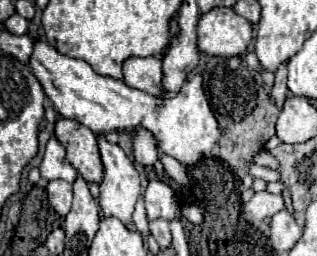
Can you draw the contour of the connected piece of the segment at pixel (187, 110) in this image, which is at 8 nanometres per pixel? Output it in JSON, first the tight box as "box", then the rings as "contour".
{"box":[30,40,222,168],"contour":[[[34,40],[30,68],[42,84],[44,94],[54,104],[54,110],[62,118],[70,118],[88,126],[96,136],[106,136],[112,130],[132,132],[132,126],[140,124],[156,136],[156,142],[160,144],[160,154],[176,158],[186,168],[192,168],[198,162],[212,158],[218,150],[222,134],[204,96],[200,74],[188,78],[174,98],[160,100],[136,88],[128,88],[128,84],[124,84],[122,80],[96,74],[88,62],[64,56],[54,46],[42,40]]]}

